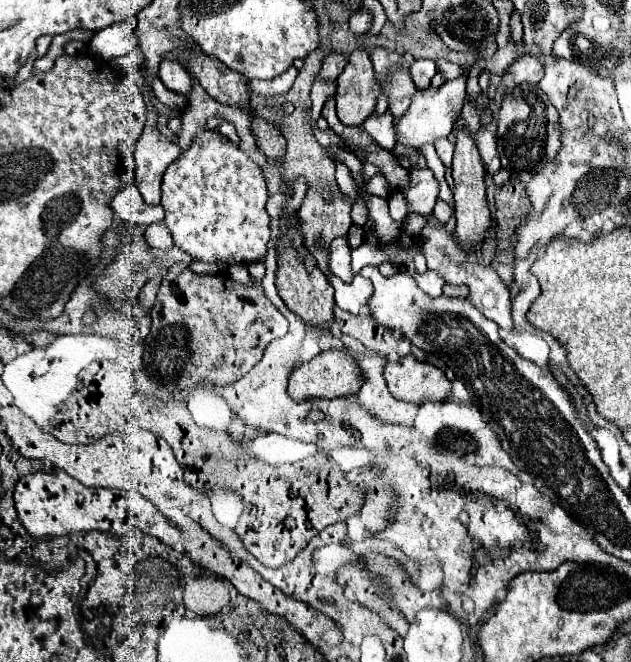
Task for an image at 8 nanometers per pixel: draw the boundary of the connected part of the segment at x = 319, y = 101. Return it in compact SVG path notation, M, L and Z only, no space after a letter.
M316 80L316 82L314 82L312 94L310 94L310 96L312 96L312 110L310 110L312 120L318 120L324 104L326 104L326 100L336 94L336 86L338 86L338 84L332 82L332 80Z

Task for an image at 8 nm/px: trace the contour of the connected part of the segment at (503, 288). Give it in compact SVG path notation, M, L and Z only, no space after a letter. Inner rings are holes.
M430 218L424 230L420 232L420 248L426 256L428 268L438 270L446 282L450 284L468 284L470 286L470 300L472 304L490 320L494 320L502 330L512 330L514 320L512 320L512 302L510 302L510 292L508 286L500 280L500 276L492 270L492 266L482 264L482 258L476 256L476 252L460 252L456 248L454 240L446 234L444 228L434 228Z

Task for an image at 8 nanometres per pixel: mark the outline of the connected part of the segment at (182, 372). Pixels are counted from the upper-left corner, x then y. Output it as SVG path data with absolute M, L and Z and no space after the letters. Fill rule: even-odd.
M172 264L162 278L156 304L150 310L152 328L144 340L144 366L150 376L168 390L188 390L196 384L224 386L242 378L260 358L268 342L288 332L288 320L266 298L264 288L236 284L230 276L222 274L196 274L184 264Z

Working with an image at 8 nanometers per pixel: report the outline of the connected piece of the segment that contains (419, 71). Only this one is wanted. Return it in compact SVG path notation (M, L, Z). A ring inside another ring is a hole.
M420 58L420 60L414 60L414 62L412 62L410 72L412 72L412 78L414 78L416 86L418 86L418 88L426 88L426 86L430 84L432 76L436 74L436 64L434 64L434 60L424 60L424 58Z

